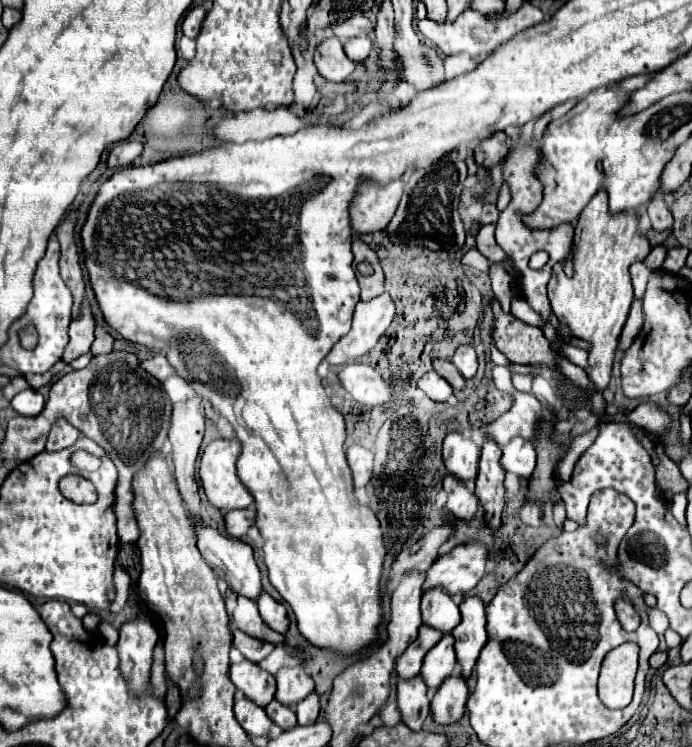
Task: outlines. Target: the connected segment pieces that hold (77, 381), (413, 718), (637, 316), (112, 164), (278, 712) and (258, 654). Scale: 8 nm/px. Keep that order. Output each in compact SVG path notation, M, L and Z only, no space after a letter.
M112 350L110 354L94 356L84 370L64 374L50 388L50 398L42 414L12 418L6 428L2 450L6 458L16 456L20 462L26 462L26 458L34 458L38 450L44 450L52 424L56 424L60 418L68 420L82 436L102 446L106 456L118 466L118 472L122 472L116 490L118 538L122 544L136 542L140 538L140 528L132 508L132 478L162 448L164 440L168 438L170 416L172 404L168 402L168 396L164 396L162 382L142 370L140 360L132 352Z
M422 674L410 680L398 680L398 708L402 712L402 722L412 730L420 730L430 714L428 688Z
M634 300L632 302L632 308L630 308L630 314L628 314L628 320L624 324L624 330L622 330L622 336L620 336L620 346L626 350L634 338L638 336L638 332L642 330L642 324L644 324L644 310L642 310L642 300Z
M124 140L118 142L108 156L108 168L124 168L134 162L136 156L142 154L142 142L138 140Z
M278 700L270 702L266 706L266 714L272 718L272 722L276 722L280 728L290 728L290 726L296 726L296 714L290 706L284 706L280 704Z
M234 630L234 646L244 654L246 660L250 662L260 662L262 658L266 658L276 646L270 644L270 642L264 642L264 640L258 640L258 638L252 638L248 636L246 632L242 630Z

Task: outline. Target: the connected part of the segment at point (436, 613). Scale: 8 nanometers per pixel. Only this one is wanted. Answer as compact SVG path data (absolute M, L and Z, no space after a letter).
M436 586L426 590L422 596L422 620L440 632L450 632L460 622L460 610L452 596Z

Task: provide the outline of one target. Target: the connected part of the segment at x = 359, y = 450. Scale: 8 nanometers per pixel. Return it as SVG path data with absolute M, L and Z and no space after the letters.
M350 446L346 450L346 458L348 464L352 468L352 476L354 476L354 486L366 486L372 478L372 468L374 468L374 452L366 450L364 446Z

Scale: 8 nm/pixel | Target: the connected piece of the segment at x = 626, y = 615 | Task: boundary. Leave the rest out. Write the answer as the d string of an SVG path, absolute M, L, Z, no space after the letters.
M618 598L616 600L616 614L618 614L618 620L620 620L620 624L622 624L622 628L624 630L628 630L628 632L634 632L638 626L640 626L640 616L636 614L636 610L634 610L634 606L632 606L632 602L630 600L626 600L626 598Z

